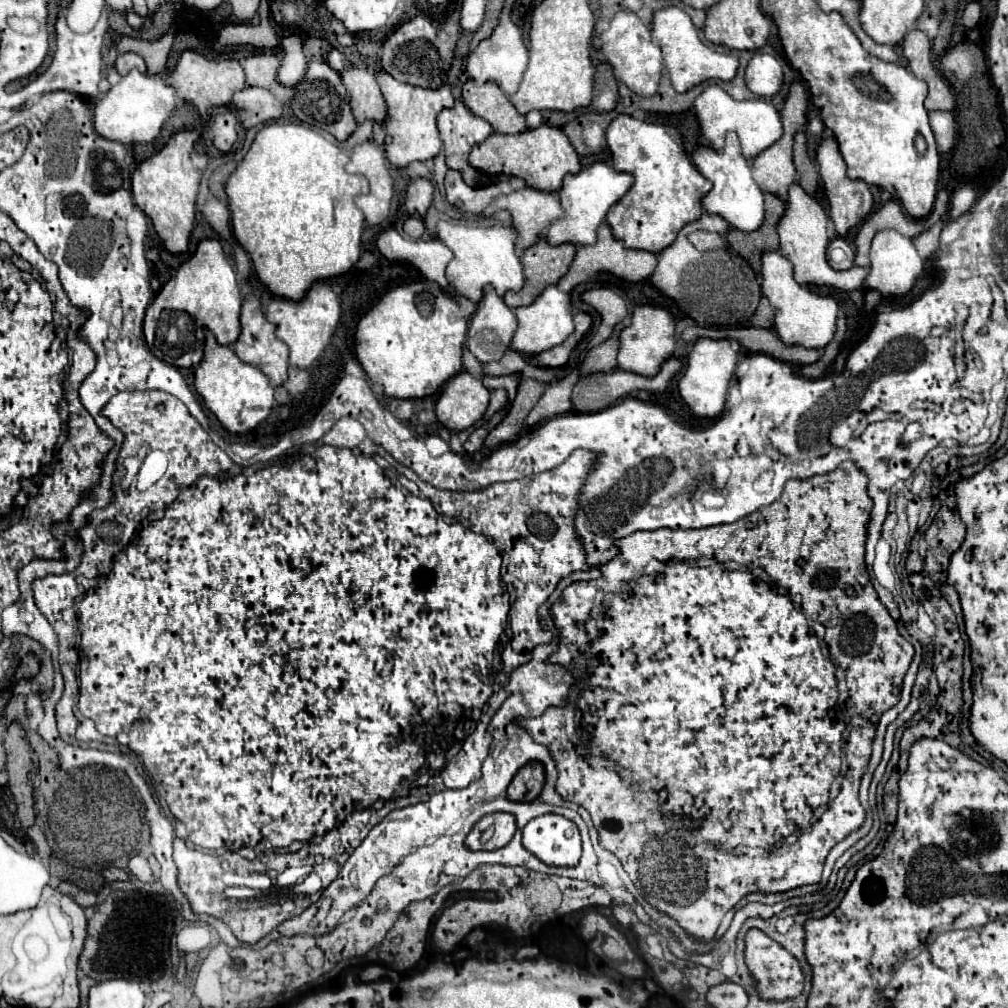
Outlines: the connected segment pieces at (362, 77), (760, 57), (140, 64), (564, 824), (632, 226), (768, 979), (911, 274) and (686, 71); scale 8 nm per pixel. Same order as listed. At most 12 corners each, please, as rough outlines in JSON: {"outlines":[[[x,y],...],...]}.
{"outlines":[[[341,71],[359,123],[385,119],[385,99],[371,71]],[[755,53],[747,87],[761,97],[781,89],[783,69],[773,55]],[[123,53],[115,61],[119,75],[131,69],[147,73],[145,61],[135,53]],[[547,813],[523,827],[523,845],[547,865],[581,857],[573,821]],[[621,113],[613,167],[635,177],[607,213],[629,249],[663,251],[701,217],[709,179],[679,131]],[[761,929],[745,937],[745,961],[763,999],[803,991],[801,963]],[[873,237],[869,289],[905,295],[923,271],[911,239]],[[675,5],[653,13],[679,93],[707,79],[731,81],[739,59],[703,45],[693,21]]]}

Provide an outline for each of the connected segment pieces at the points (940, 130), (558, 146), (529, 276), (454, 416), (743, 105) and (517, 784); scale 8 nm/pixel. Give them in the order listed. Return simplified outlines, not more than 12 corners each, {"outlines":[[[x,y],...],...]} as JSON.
{"outlines":[[[931,111],[929,123],[937,149],[955,143],[955,119],[949,111]],[[547,123],[491,133],[469,163],[557,191],[581,169],[567,135]],[[543,237],[521,255],[525,285],[507,291],[511,309],[531,305],[557,283],[575,257],[575,245]],[[481,379],[447,381],[437,419],[451,431],[479,421],[489,405]],[[717,83],[695,99],[701,133],[721,151],[735,131],[751,159],[781,135],[779,111]],[[543,763],[517,771],[507,789],[513,801],[533,801],[545,783]]]}

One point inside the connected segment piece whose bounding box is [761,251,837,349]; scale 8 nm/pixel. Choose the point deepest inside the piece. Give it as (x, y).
(803, 318)

